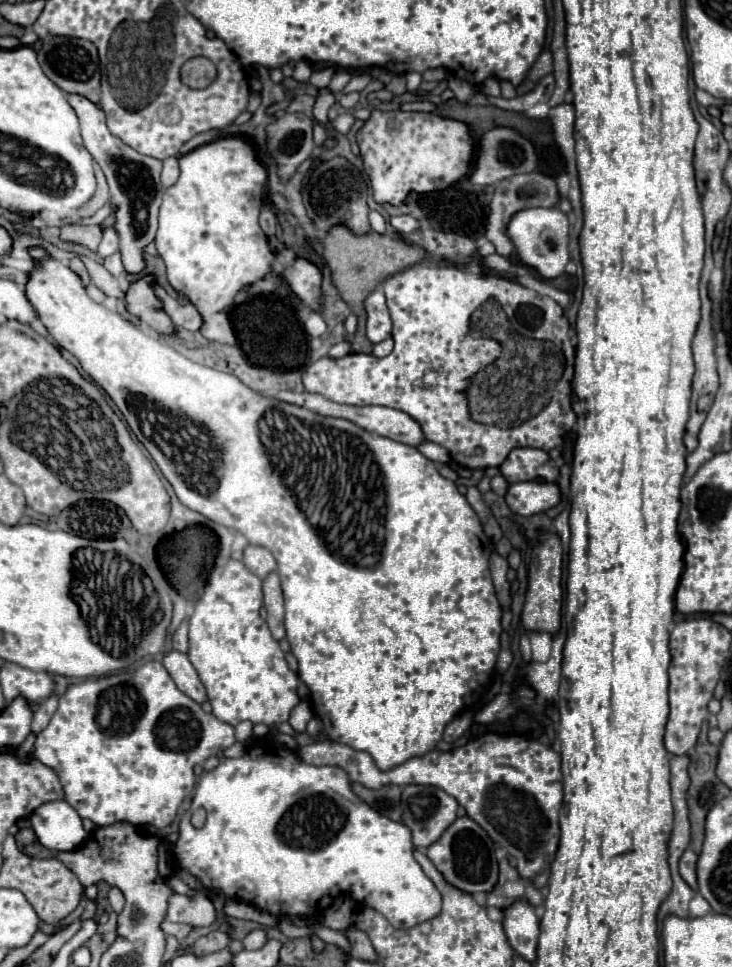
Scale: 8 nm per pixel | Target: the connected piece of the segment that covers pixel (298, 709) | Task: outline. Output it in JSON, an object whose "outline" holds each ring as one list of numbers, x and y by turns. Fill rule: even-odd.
{"outline":[[303,700,303,702,299,702,299,704,293,708,291,718,289,718,289,724,293,726,295,732,305,732,305,726,307,726,307,722,309,722,311,716,313,716,311,706,309,706,309,702]]}

